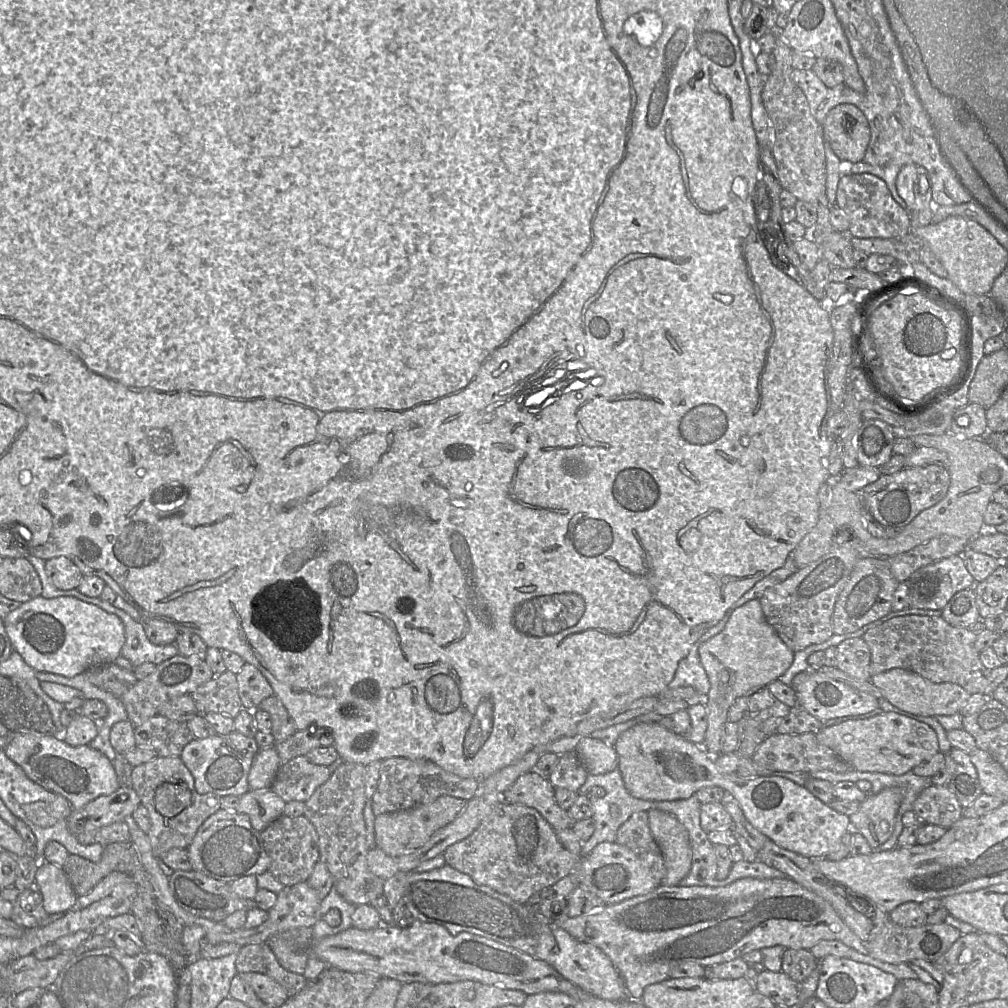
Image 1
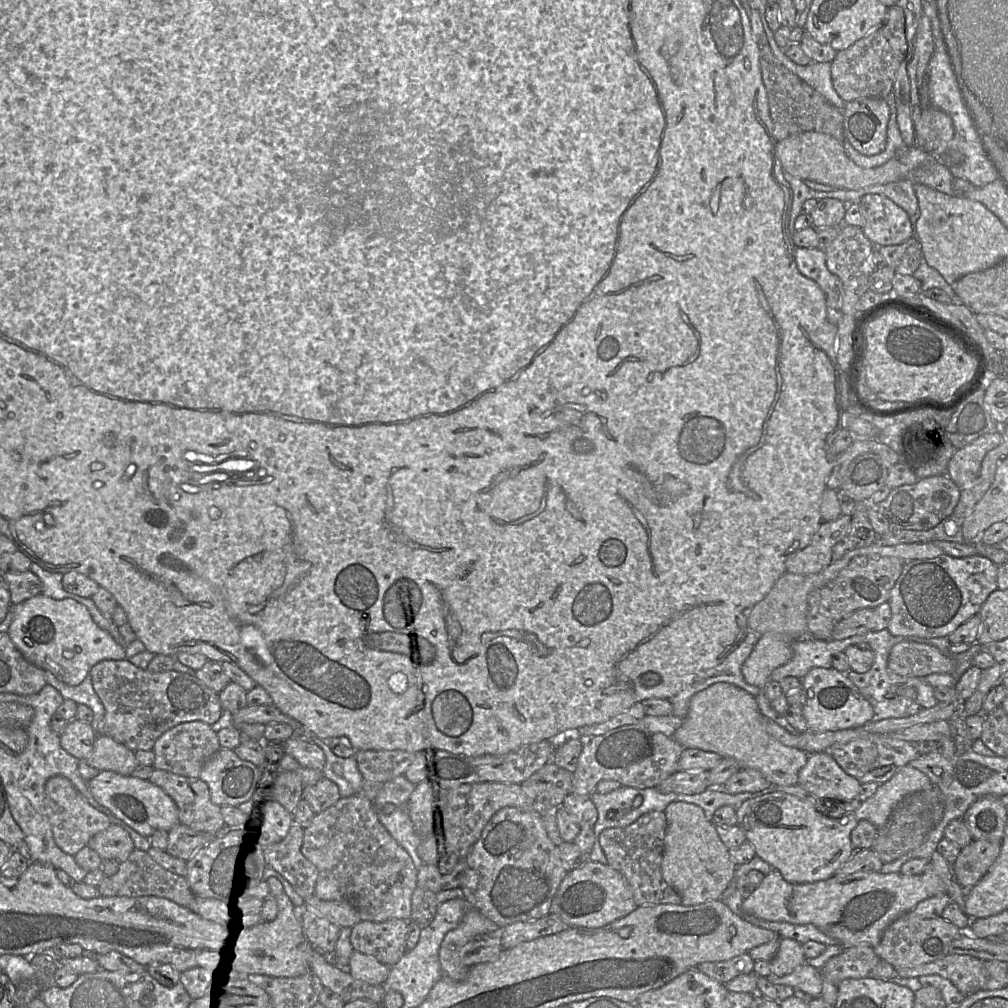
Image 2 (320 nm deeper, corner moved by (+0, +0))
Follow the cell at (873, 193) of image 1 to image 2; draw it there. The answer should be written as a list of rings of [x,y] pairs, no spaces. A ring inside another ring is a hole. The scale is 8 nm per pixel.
[[[866,194],[859,200],[865,236],[875,247],[898,245],[914,236],[908,214],[891,199]]]

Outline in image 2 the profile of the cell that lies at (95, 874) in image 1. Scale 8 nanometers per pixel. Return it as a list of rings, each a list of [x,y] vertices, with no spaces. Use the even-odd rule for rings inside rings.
[[[134,849],[129,857],[120,863],[118,872],[112,876],[105,876],[97,887],[101,896],[156,896],[170,899],[184,907],[187,907],[196,897],[184,876],[163,868],[147,851],[140,849]]]

